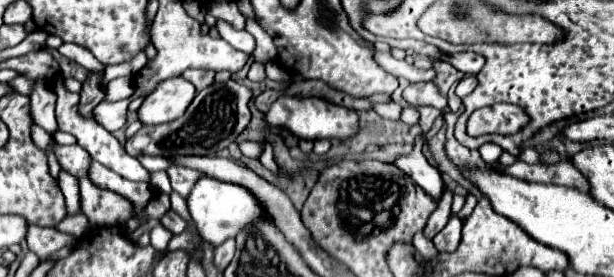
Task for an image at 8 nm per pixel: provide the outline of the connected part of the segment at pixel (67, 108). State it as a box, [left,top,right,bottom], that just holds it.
[56,74,150,182]

